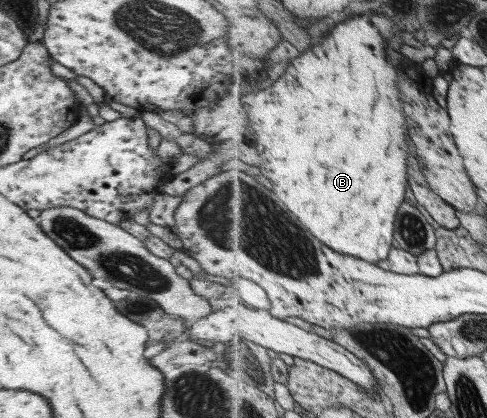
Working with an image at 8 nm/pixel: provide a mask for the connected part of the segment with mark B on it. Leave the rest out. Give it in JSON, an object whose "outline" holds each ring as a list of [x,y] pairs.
{"outline":[[[370,16],[348,20],[333,27],[331,33],[320,39],[309,49],[306,49],[298,57],[290,60],[284,76],[278,80],[278,84],[270,90],[264,90],[264,84],[255,90],[248,90],[243,93],[245,104],[248,106],[249,123],[251,130],[248,136],[252,138],[252,146],[258,146],[262,152],[264,164],[262,164],[262,174],[272,180],[272,190],[288,204],[288,208],[310,228],[310,232],[316,238],[320,238],[322,243],[330,246],[336,252],[350,255],[362,260],[379,263],[386,260],[395,246],[395,225],[400,207],[405,203],[406,192],[408,192],[408,154],[412,146],[408,142],[408,124],[406,124],[406,112],[400,100],[400,88],[398,88],[399,66],[392,66],[386,58],[386,48],[395,47],[389,39],[380,34],[380,30],[372,24]]]}

